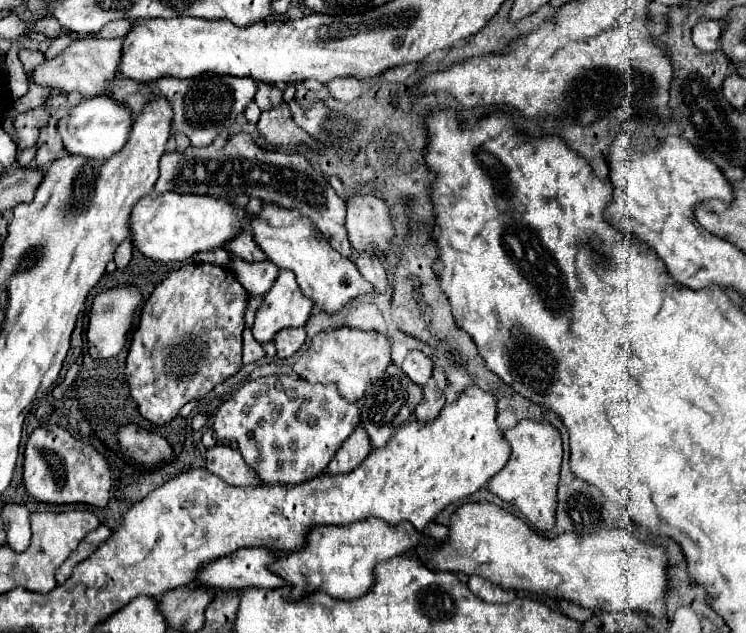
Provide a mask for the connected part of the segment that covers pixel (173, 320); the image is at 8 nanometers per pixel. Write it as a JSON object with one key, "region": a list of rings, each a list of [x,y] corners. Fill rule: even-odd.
{"region":[[[189,264],[189,266],[183,266],[177,272],[171,272],[155,288],[155,292],[151,294],[151,298],[147,300],[147,304],[145,304],[145,308],[141,312],[139,328],[133,334],[129,356],[127,356],[127,382],[129,382],[129,390],[131,390],[131,396],[135,398],[135,402],[139,404],[139,412],[141,412],[143,418],[147,418],[153,424],[171,422],[179,414],[179,410],[181,410],[181,406],[185,402],[189,402],[189,400],[203,400],[217,384],[221,384],[223,380],[227,380],[229,376],[233,376],[243,366],[241,364],[241,332],[245,328],[245,320],[243,320],[245,306],[247,306],[247,292],[245,292],[245,288],[237,282],[237,278],[231,272],[227,272],[225,268],[215,266],[215,264]]]}

